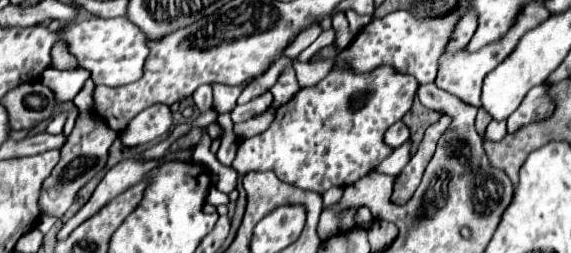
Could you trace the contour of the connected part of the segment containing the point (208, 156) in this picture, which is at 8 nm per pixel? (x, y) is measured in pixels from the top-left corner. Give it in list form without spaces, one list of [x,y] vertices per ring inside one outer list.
[[[204,131],[204,137],[202,137],[202,141],[200,141],[200,145],[194,149],[194,163],[200,163],[200,165],[204,165],[206,169],[210,169],[212,173],[216,173],[222,165],[218,163],[218,159],[210,153],[210,137],[208,137],[208,133]]]

